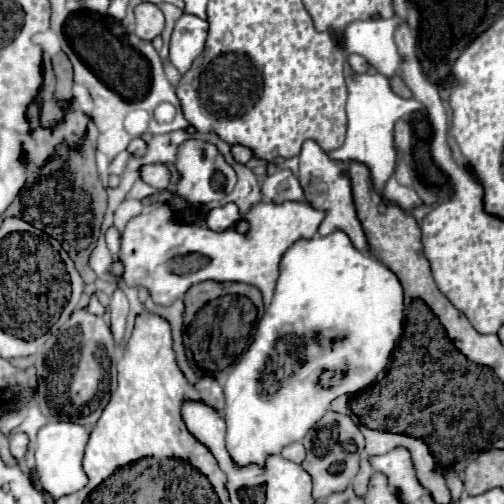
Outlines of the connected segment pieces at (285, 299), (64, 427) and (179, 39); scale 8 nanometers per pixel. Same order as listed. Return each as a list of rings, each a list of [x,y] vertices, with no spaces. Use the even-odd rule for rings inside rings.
[[[334,231],[326,237],[314,235],[312,239],[298,239],[292,243],[280,259],[280,275],[272,303],[260,317],[248,351],[234,363],[224,385],[226,449],[234,463],[262,465],[266,457],[280,453],[284,445],[302,441],[304,435],[324,417],[336,397],[360,393],[368,385],[376,383],[402,338],[404,319],[404,293],[398,277],[372,255],[360,253],[346,233]],[[288,335],[304,341],[298,353],[300,363],[294,367],[292,375],[270,393],[262,381],[266,359],[274,345]]]
[[[70,421],[48,423],[46,427],[42,427],[38,431],[38,439],[36,439],[36,473],[38,473],[42,489],[46,493],[50,493],[54,499],[76,493],[88,483],[88,477],[82,469],[82,457],[84,457],[86,443],[88,443],[86,427],[70,423]]]
[[[184,13],[174,27],[169,45],[169,60],[186,73],[192,61],[204,51],[208,23],[196,15]]]

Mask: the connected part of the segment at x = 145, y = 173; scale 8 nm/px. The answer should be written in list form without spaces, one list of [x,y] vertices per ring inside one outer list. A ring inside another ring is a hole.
[[[144,165],[144,167],[140,167],[140,179],[144,183],[156,187],[158,191],[162,191],[170,183],[170,173],[164,165]]]

